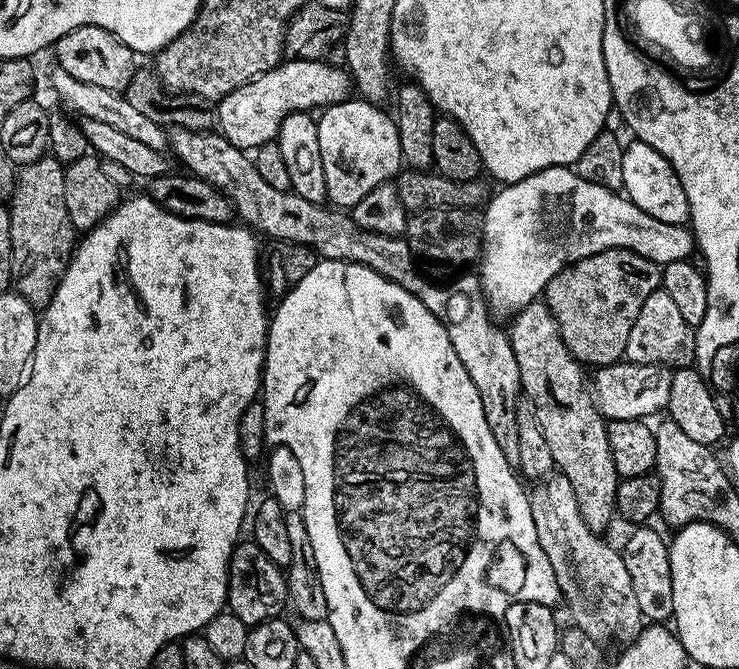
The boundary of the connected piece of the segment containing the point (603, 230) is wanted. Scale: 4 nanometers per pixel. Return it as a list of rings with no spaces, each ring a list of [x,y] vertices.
[[[568,166],[535,172],[499,190],[501,192],[496,197],[493,195],[486,204],[488,212],[486,211],[484,216],[484,251],[478,261],[480,285],[484,288],[488,307],[497,313],[521,312],[527,304],[533,303],[543,293],[550,278],[554,278],[562,269],[590,254],[621,248],[663,266],[670,262],[689,259],[693,255],[691,252],[694,252],[691,227],[650,218],[646,210],[638,210],[638,206],[634,206],[634,202],[630,202],[627,196],[601,184],[582,179]]]

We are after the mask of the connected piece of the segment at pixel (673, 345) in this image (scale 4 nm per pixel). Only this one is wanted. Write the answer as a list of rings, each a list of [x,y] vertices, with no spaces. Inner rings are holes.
[[[662,286],[655,288],[650,298],[642,302],[642,310],[638,310],[638,319],[634,321],[630,338],[626,341],[624,360],[630,364],[660,364],[673,370],[695,365],[696,329],[682,319],[678,306]]]

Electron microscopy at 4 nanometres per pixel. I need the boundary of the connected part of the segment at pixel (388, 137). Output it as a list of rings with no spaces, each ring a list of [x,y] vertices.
[[[288,58],[274,70],[255,76],[249,84],[219,101],[214,112],[218,131],[235,148],[252,150],[265,142],[275,141],[276,132],[290,114],[312,112],[332,104],[324,113],[319,113],[316,122],[318,150],[322,150],[328,200],[337,209],[350,210],[362,202],[370,190],[389,183],[401,171],[402,161],[395,119],[389,113],[387,116],[383,107],[359,98],[336,104],[347,94],[348,88],[350,92],[350,76],[343,67],[330,65],[325,59]]]

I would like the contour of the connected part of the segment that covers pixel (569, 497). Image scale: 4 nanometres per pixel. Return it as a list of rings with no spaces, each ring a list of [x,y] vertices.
[[[553,474],[533,488],[536,489],[531,489],[530,499],[534,530],[538,530],[538,542],[542,550],[546,550],[546,558],[550,558],[550,566],[554,566],[554,578],[561,587],[563,603],[572,615],[571,623],[599,642],[610,639],[634,641],[641,632],[642,617],[638,610],[638,598],[634,598],[634,586],[630,586],[630,574],[626,571],[623,555],[617,549],[615,552],[604,541],[603,535],[592,532],[586,522],[582,522],[582,514],[578,514],[578,498],[574,498],[574,486],[570,486],[570,478]]]

